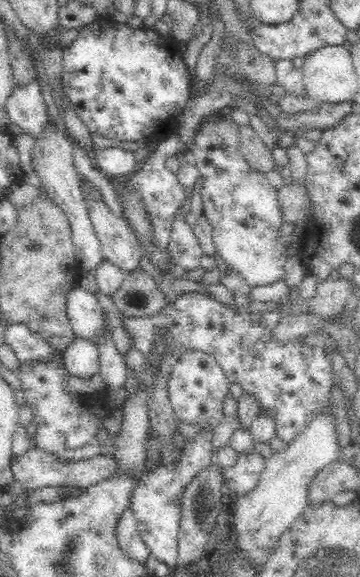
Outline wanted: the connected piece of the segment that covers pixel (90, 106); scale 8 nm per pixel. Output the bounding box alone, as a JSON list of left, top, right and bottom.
[62,16,191,141]

